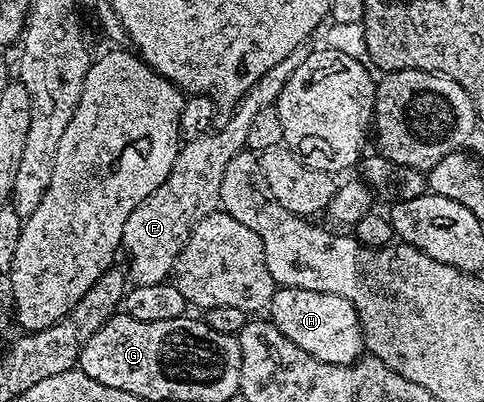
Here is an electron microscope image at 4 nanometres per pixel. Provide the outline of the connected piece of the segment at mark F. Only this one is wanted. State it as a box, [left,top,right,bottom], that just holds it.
[122,43,313,286]

